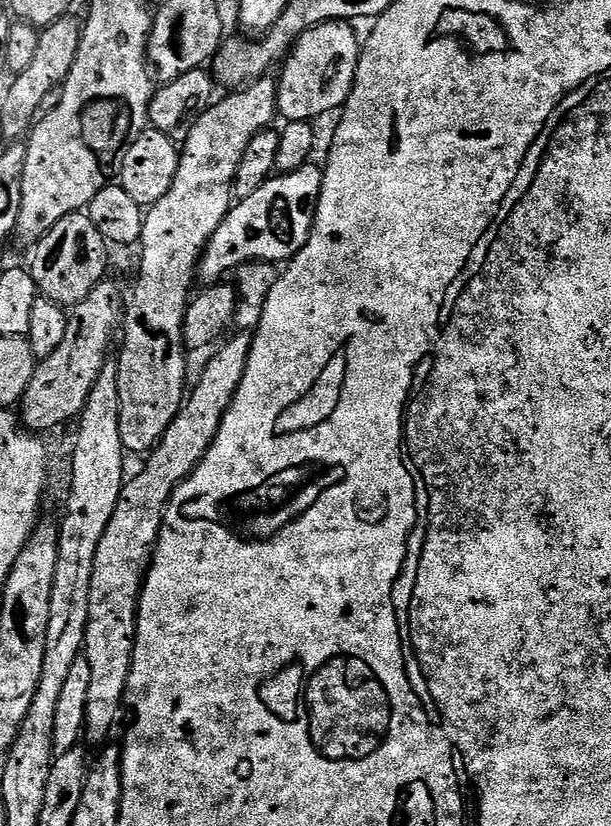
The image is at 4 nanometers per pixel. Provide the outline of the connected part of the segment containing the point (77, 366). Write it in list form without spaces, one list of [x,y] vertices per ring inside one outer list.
[[[105,278],[100,284],[86,294],[83,302],[71,309],[66,334],[62,337],[58,350],[50,354],[36,366],[36,373],[26,386],[24,398],[18,405],[19,415],[22,417],[22,423],[30,432],[45,434],[51,428],[60,428],[67,420],[75,421],[79,417],[80,411],[86,406],[86,398],[90,398],[90,390],[94,390],[94,382],[98,382],[98,374],[102,366],[110,359],[108,352],[112,348],[112,335],[117,335],[118,325],[122,320],[122,304],[120,308],[120,288],[111,278]]]

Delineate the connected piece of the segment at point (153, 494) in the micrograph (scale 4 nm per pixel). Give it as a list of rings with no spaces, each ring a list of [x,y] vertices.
[[[231,336],[211,353],[213,356],[201,370],[196,385],[195,380],[191,385],[180,413],[174,422],[170,422],[160,443],[145,459],[149,460],[145,462],[144,469],[133,480],[131,477],[125,483],[118,498],[118,506],[114,506],[114,518],[110,518],[110,526],[106,526],[102,542],[98,542],[94,578],[90,578],[90,618],[86,622],[82,653],[82,658],[90,662],[90,691],[86,697],[84,736],[95,746],[107,741],[104,739],[111,734],[120,716],[120,708],[125,707],[124,695],[128,689],[134,654],[140,591],[144,589],[144,578],[148,575],[148,567],[152,565],[152,552],[156,549],[156,539],[160,537],[160,527],[164,524],[164,512],[168,509],[176,487],[188,479],[208,453],[208,447],[218,434],[222,418],[232,405],[234,394],[242,382],[242,374],[246,374],[252,336]]]

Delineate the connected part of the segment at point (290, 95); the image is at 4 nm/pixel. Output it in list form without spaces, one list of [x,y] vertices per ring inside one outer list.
[[[331,20],[303,32],[292,45],[291,52],[279,69],[281,72],[276,90],[276,111],[281,117],[284,116],[285,121],[316,122],[319,116],[327,112],[335,113],[343,109],[354,86],[362,47],[361,37],[356,37],[352,28],[355,27],[347,20]]]

